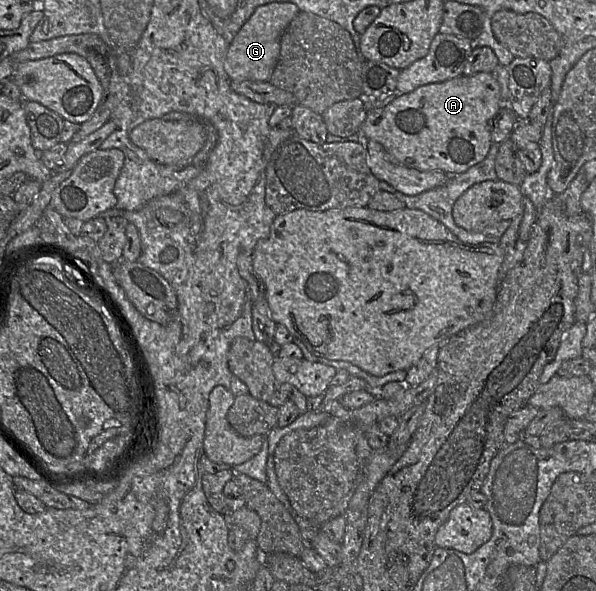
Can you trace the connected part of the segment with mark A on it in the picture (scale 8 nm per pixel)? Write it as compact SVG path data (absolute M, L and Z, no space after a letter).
M480 72L403 94L381 109L367 112L358 133L380 143L393 160L408 168L458 175L488 155L491 121L502 107L501 89L494 74Z

